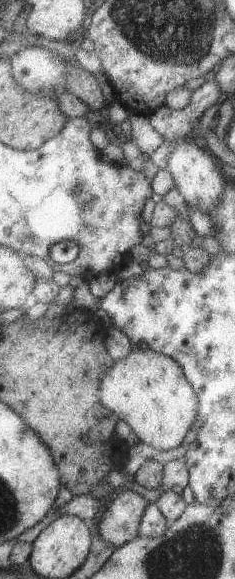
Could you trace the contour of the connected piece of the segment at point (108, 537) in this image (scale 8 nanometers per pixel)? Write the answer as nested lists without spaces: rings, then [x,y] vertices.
[[[125,489],[119,491],[117,498],[97,523],[99,533],[109,545],[115,545],[117,549],[139,539],[144,515],[151,503],[141,493]]]

